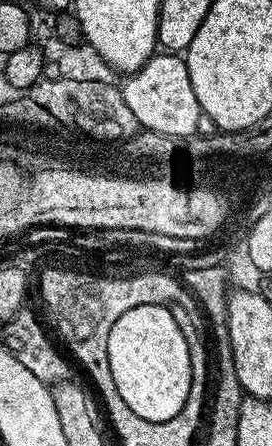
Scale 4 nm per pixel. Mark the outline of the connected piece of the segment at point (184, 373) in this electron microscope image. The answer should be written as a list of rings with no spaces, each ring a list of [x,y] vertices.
[[[167,305],[136,306],[136,310],[120,314],[120,318],[116,318],[116,326],[112,326],[112,334],[108,334],[108,364],[121,397],[128,408],[140,418],[148,422],[162,423],[180,414],[192,382],[189,348]]]

